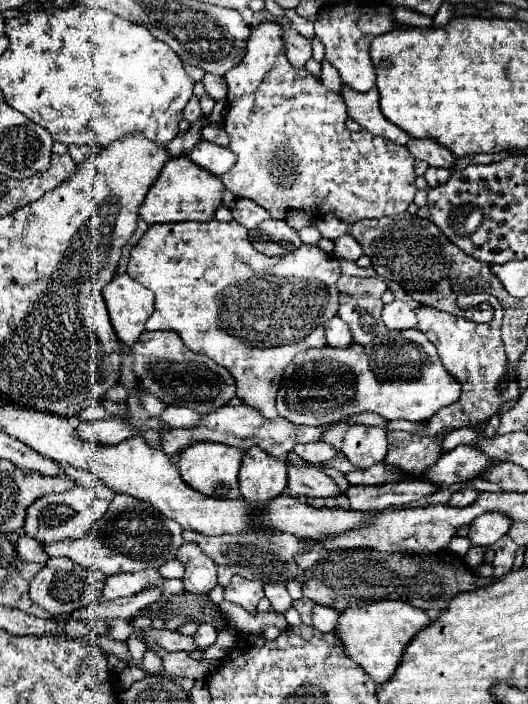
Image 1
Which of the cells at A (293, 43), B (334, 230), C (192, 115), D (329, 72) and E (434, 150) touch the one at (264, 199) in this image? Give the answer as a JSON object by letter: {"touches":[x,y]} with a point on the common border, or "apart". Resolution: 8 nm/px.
{"A":{"touches":[286,55]},"B":{"touches":[335,217]},"C":"apart","D":{"touches":[326,87]},"E":{"touches":[410,153]}}

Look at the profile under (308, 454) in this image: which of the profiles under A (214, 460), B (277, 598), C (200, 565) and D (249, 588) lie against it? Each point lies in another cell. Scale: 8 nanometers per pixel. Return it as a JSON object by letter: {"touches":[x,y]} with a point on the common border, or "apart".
{"A":"apart","B":"apart","C":"apart","D":"apart"}

